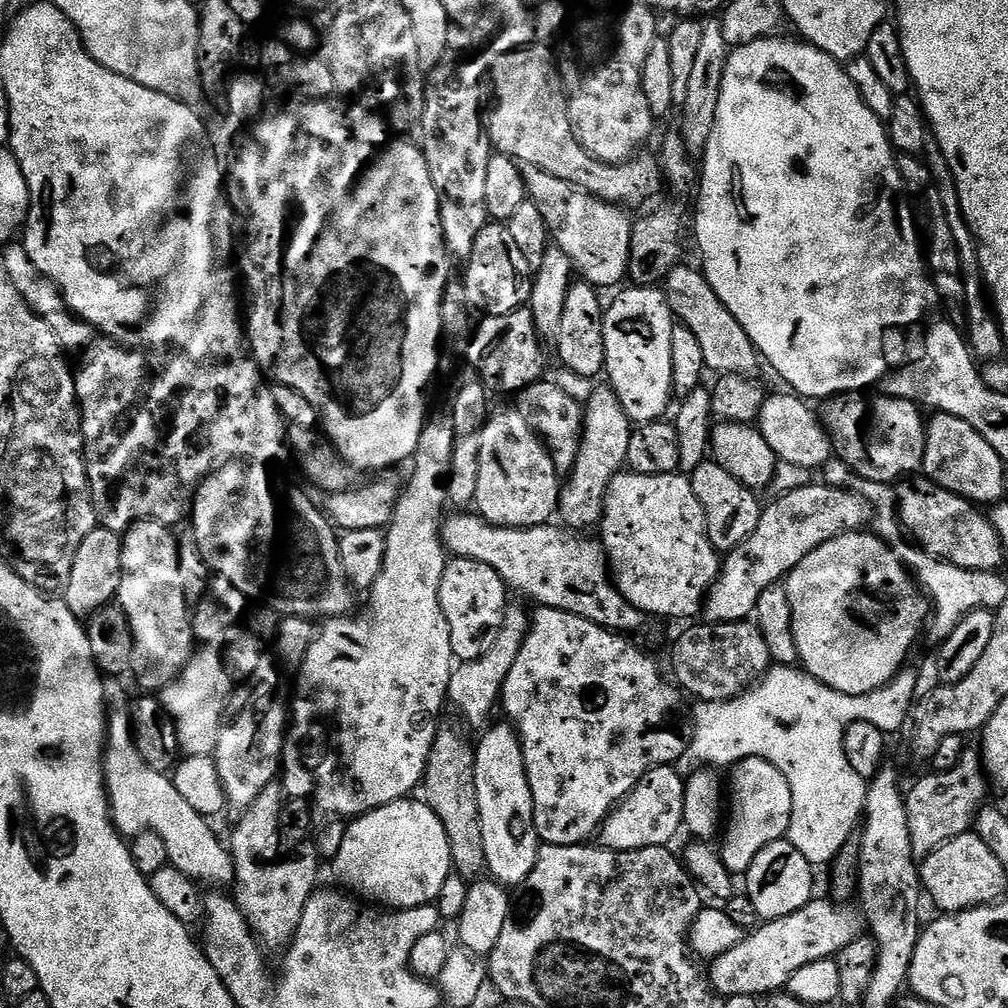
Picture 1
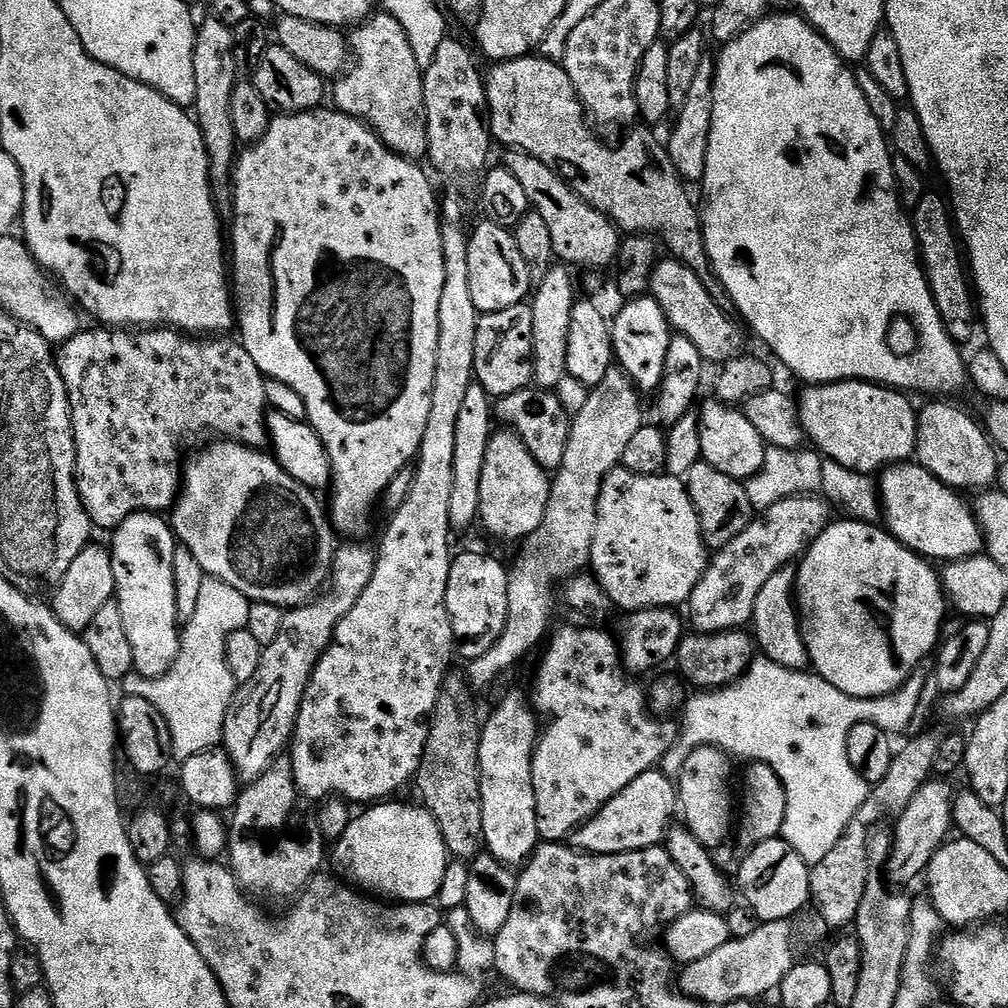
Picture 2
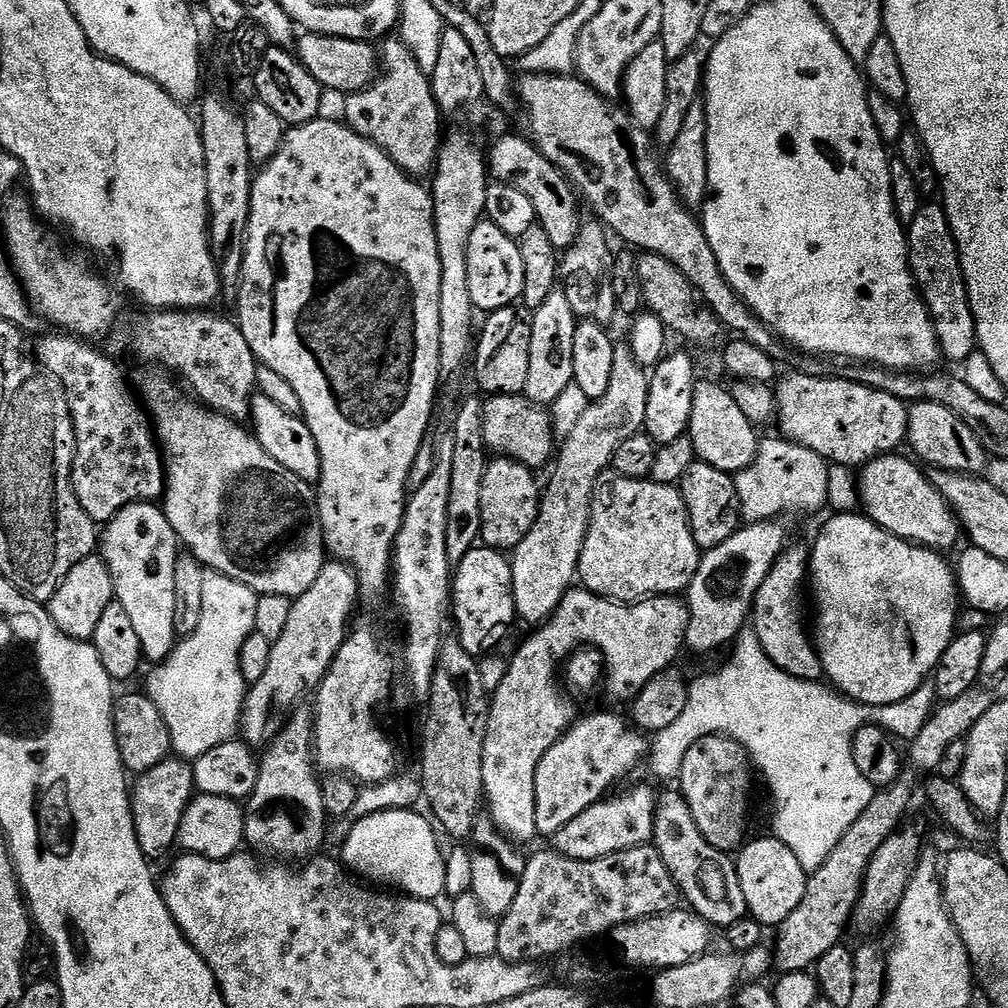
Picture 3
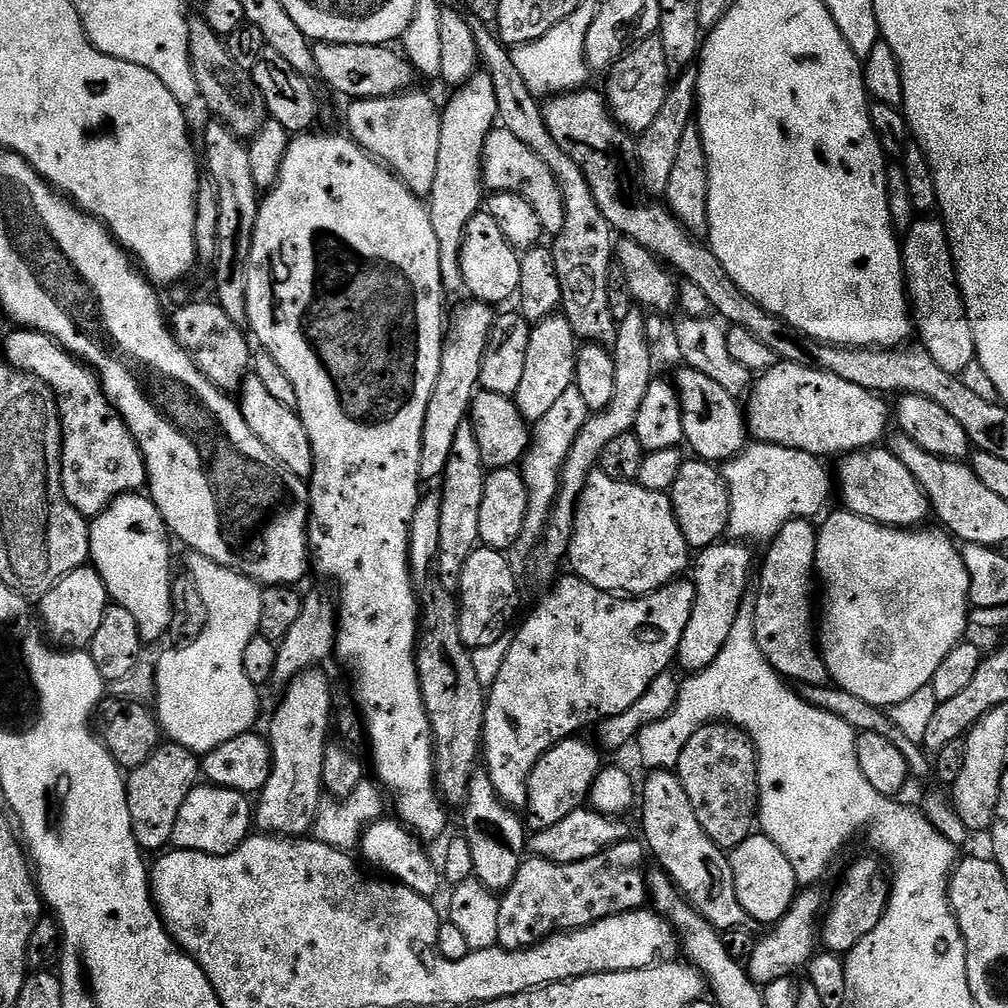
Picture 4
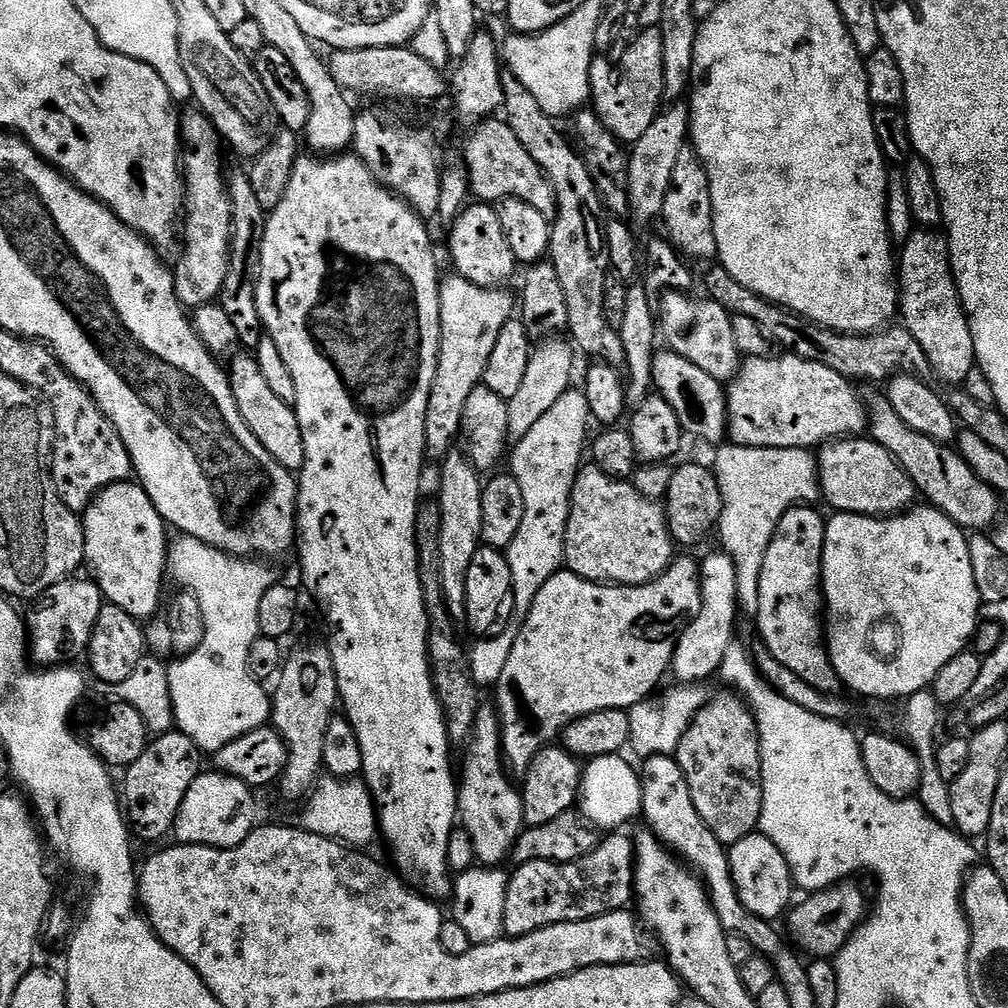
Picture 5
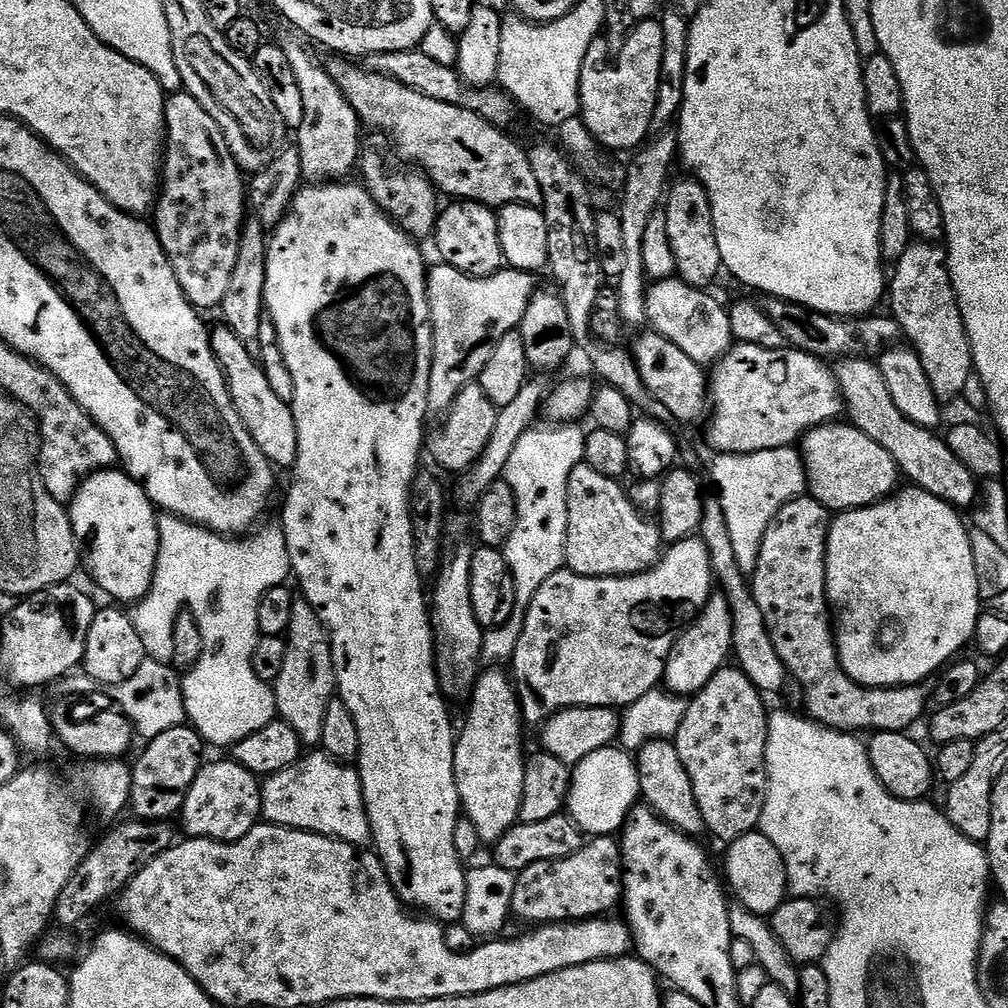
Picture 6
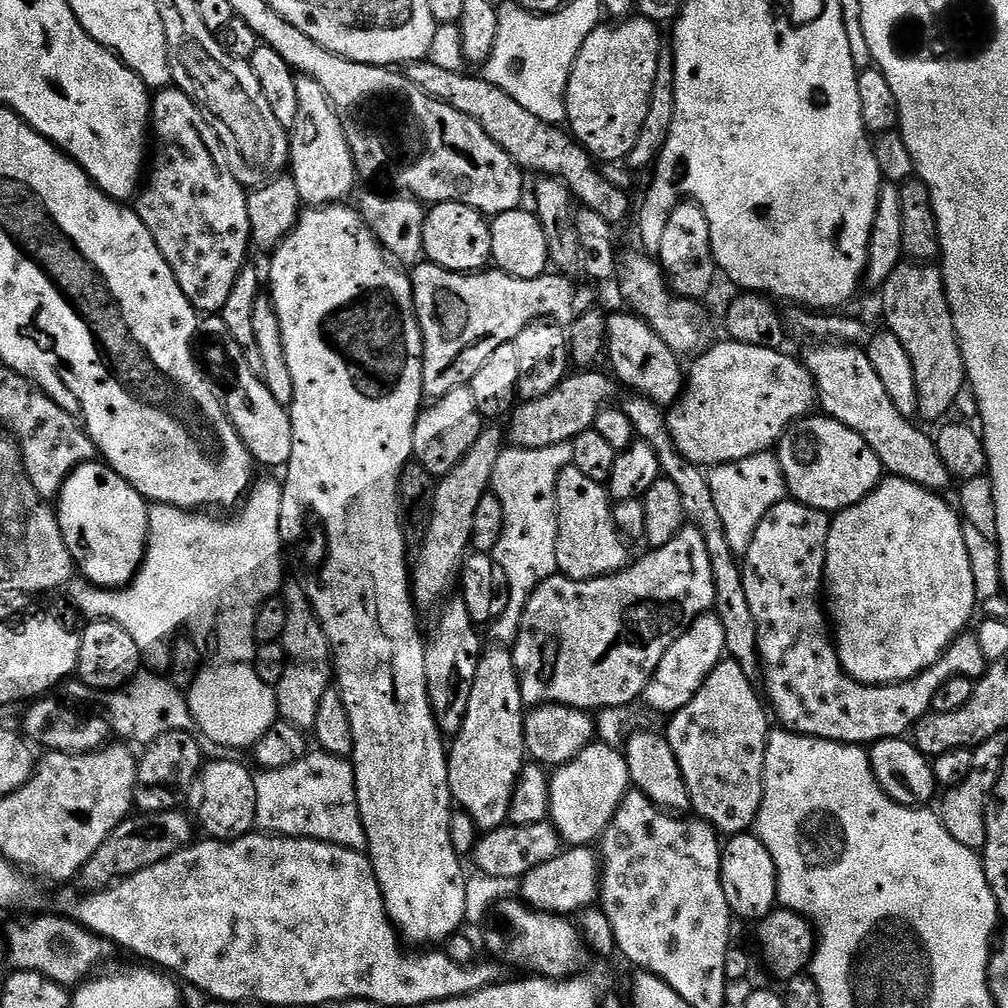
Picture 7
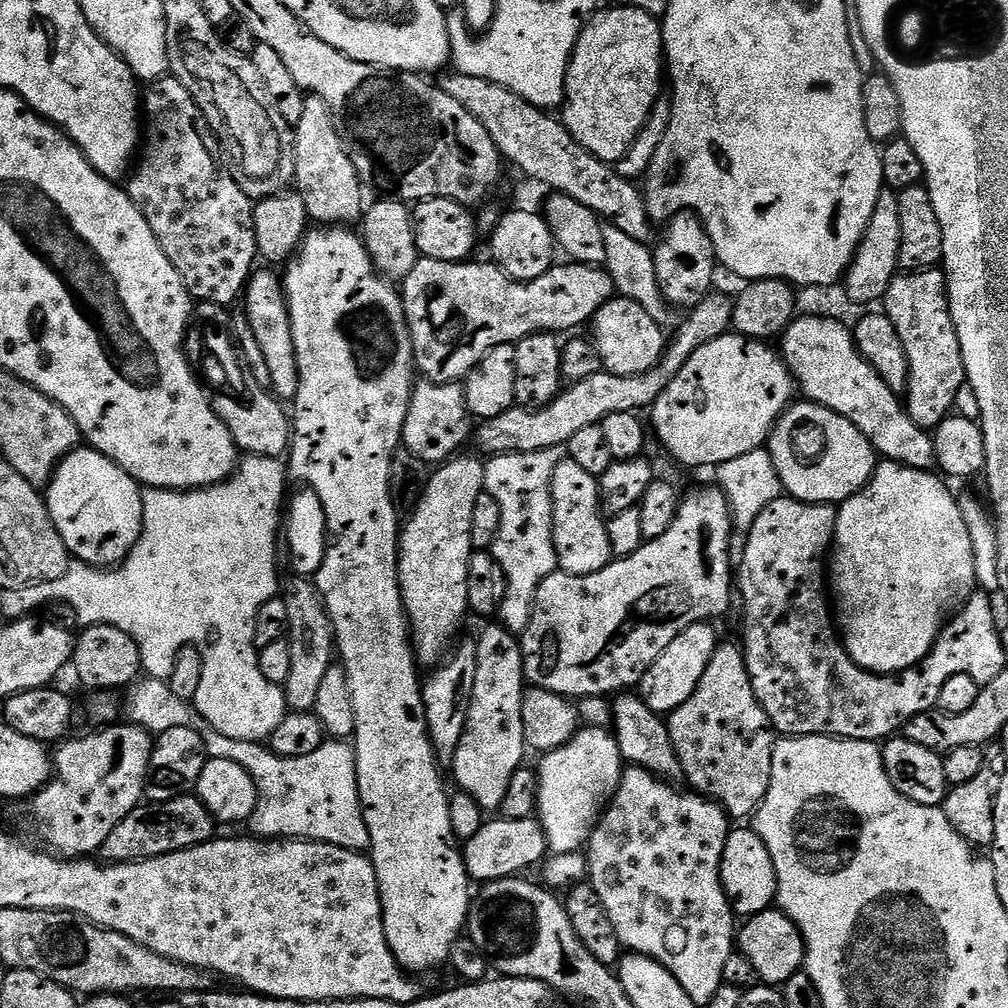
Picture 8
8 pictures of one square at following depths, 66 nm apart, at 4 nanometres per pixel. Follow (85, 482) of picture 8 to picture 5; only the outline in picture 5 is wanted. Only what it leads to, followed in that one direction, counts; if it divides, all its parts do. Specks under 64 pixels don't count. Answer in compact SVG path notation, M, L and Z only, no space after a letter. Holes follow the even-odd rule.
M136 482L112 484L103 488L82 513L84 526L84 564L89 568L91 579L100 587L105 601L122 610L126 614L144 622L157 615L156 607L160 604L160 583L166 580L168 567L168 546L170 536L167 536L164 519L158 514L154 502L144 493Z

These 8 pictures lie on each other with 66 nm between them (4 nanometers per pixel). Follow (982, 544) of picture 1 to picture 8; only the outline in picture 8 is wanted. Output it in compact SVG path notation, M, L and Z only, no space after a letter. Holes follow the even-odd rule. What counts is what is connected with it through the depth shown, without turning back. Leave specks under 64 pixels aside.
M796 402L789 406L772 429L766 447L772 456L774 470L778 470L781 489L791 499L801 500L803 504L843 504L872 481L878 463L878 454L872 443L858 426L854 426L854 422L842 418L842 414L834 414L834 410L826 406L811 402Z

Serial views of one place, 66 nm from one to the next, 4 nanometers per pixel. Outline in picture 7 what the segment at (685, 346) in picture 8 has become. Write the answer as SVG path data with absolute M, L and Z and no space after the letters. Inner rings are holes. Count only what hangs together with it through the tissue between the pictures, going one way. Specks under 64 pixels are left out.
M580 370L569 374L550 394L537 400L525 400L515 407L506 424L506 436L517 448L545 448L570 442L578 434L593 427L601 408L609 403L617 385L611 375L603 376L600 370Z

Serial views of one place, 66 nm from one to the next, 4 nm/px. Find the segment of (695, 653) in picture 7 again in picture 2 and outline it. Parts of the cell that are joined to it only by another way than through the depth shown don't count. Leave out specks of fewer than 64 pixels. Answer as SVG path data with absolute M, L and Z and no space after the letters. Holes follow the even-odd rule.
M816 494L792 496L789 500L783 500L774 506L763 509L762 516L764 516L764 520L760 520L760 518L753 519L752 523L746 526L746 530L742 530L742 534L738 534L738 538L734 538L734 542L730 542L727 546L725 546L725 548L719 549L719 551L717 551L715 555L709 559L708 569L702 574L702 578L698 582L698 586L694 586L694 594L688 599L688 603L686 605L686 611L692 615L693 625L691 624L691 627L698 632L734 632L743 629L745 626L751 625L754 602L758 598L758 593L762 591L762 586L766 586L767 580L772 577L777 570L791 565L797 558L803 557L804 553L807 552L808 547L814 543L815 540L823 534L824 529L828 527L830 523L828 512L830 513L830 505L828 501Z

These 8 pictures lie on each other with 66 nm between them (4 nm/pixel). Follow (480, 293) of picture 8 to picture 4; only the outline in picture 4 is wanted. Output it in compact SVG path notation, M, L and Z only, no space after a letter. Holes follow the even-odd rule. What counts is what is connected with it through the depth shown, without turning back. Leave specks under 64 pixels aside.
M468 302L468 305L457 314L456 317L451 317L450 323L446 328L446 339L444 342L444 349L442 350L442 362L438 370L438 382L434 382L434 394L430 398L430 406L426 406L426 422L422 426L422 458L418 458L418 474L421 481L428 482L428 480L439 481L443 477L446 470L446 462L450 462L450 449L454 447L454 434L458 434L458 426L464 424L470 416L472 411L472 400L475 398L478 389L480 388L480 371L482 370L482 354L486 350L486 342L488 341L489 334L492 333L492 322L494 319L494 312L487 304L479 302Z

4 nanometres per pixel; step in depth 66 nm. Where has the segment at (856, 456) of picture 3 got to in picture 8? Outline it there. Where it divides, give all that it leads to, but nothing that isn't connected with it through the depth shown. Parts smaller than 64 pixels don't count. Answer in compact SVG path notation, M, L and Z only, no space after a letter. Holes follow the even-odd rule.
M725 334L706 342L706 346L690 354L690 362L678 370L678 374L662 390L659 398L652 403L650 428L656 431L660 444L680 464L688 468L708 468L730 462L730 458L742 458L750 450L765 447L772 429L780 415L793 403L792 392L797 391L792 372L784 365L779 351L772 352L767 343L752 340L739 334Z

